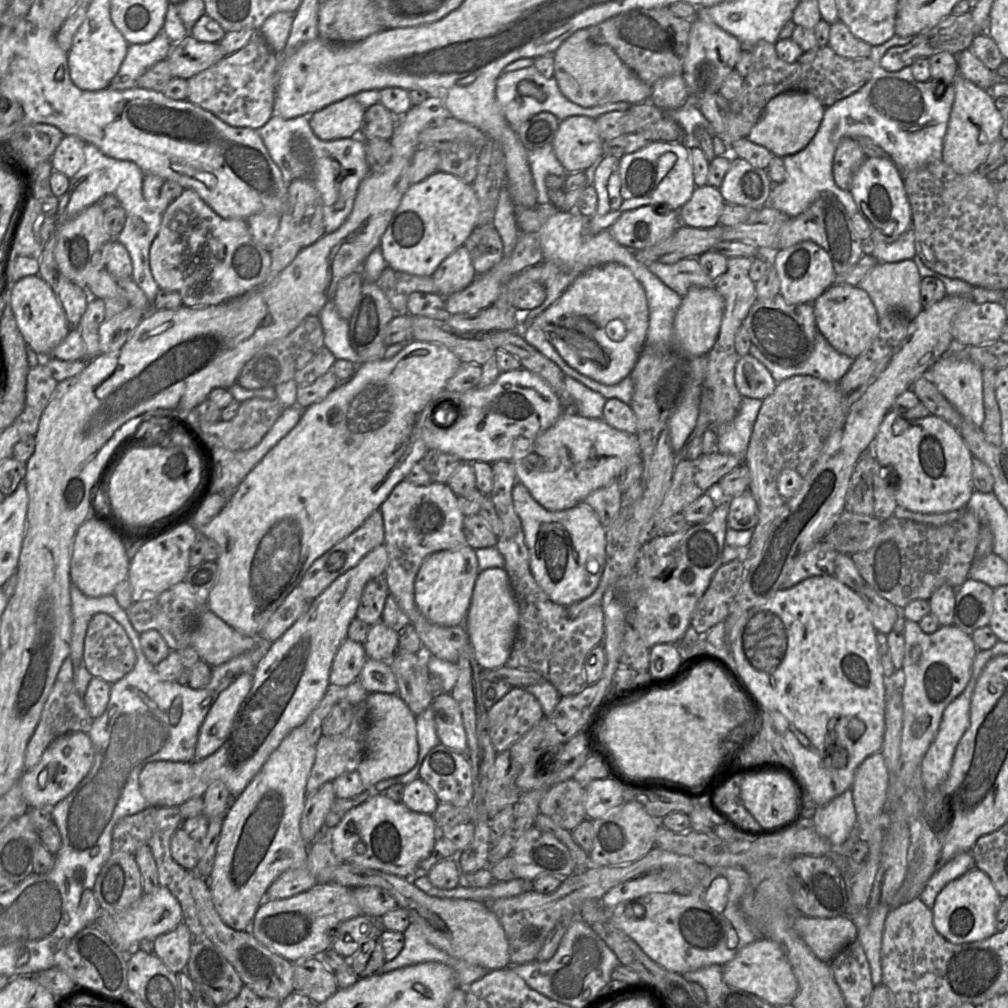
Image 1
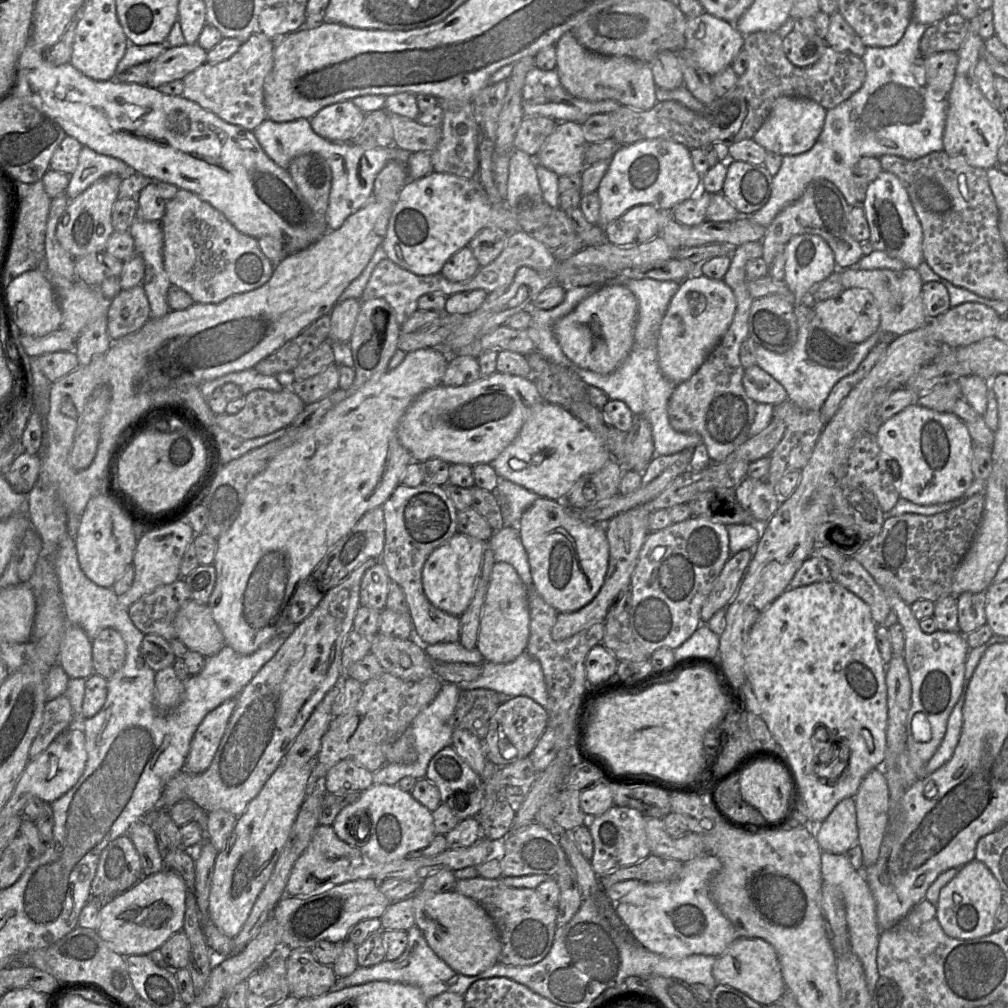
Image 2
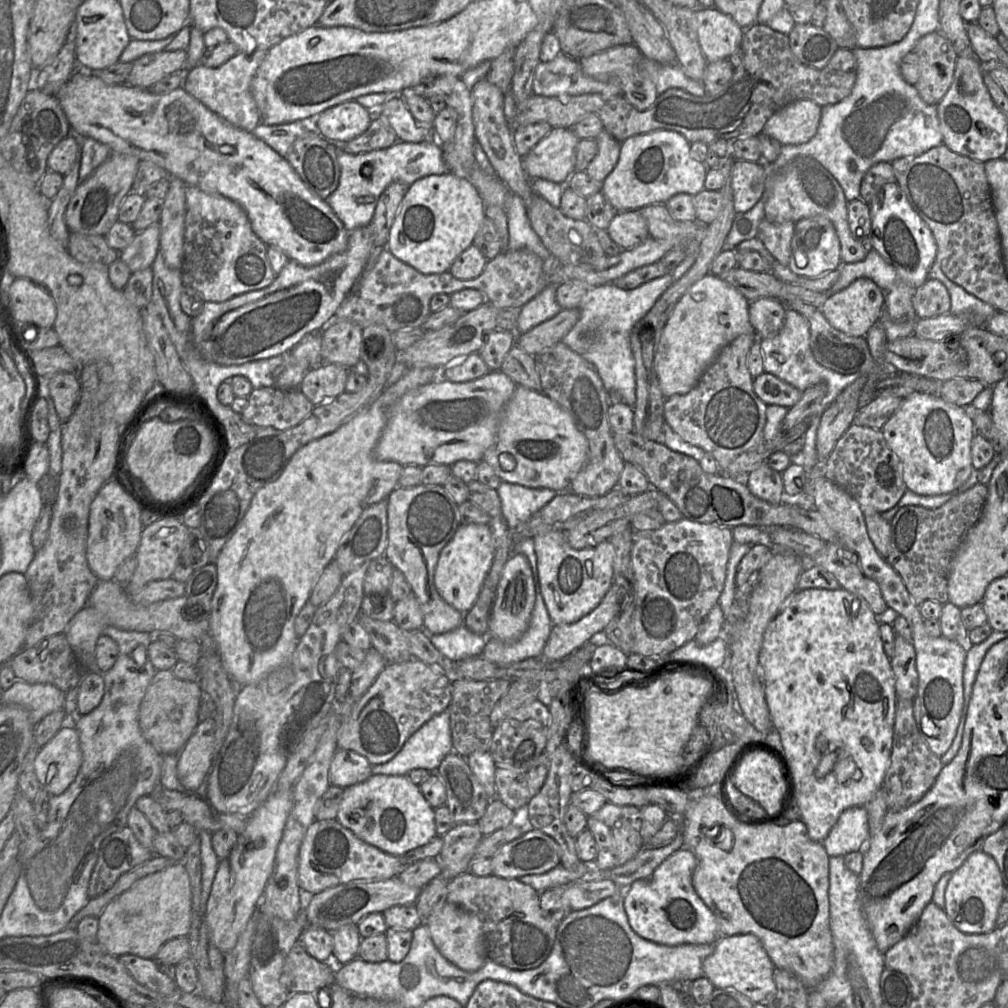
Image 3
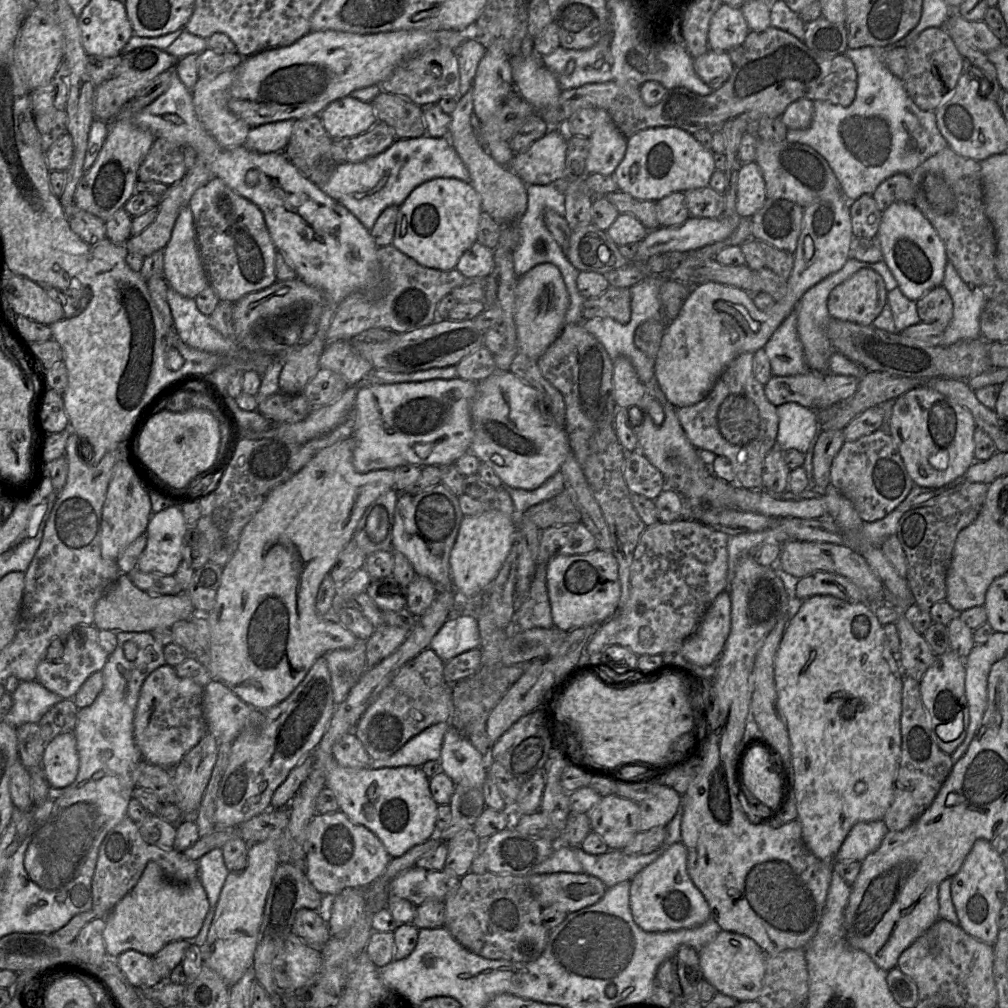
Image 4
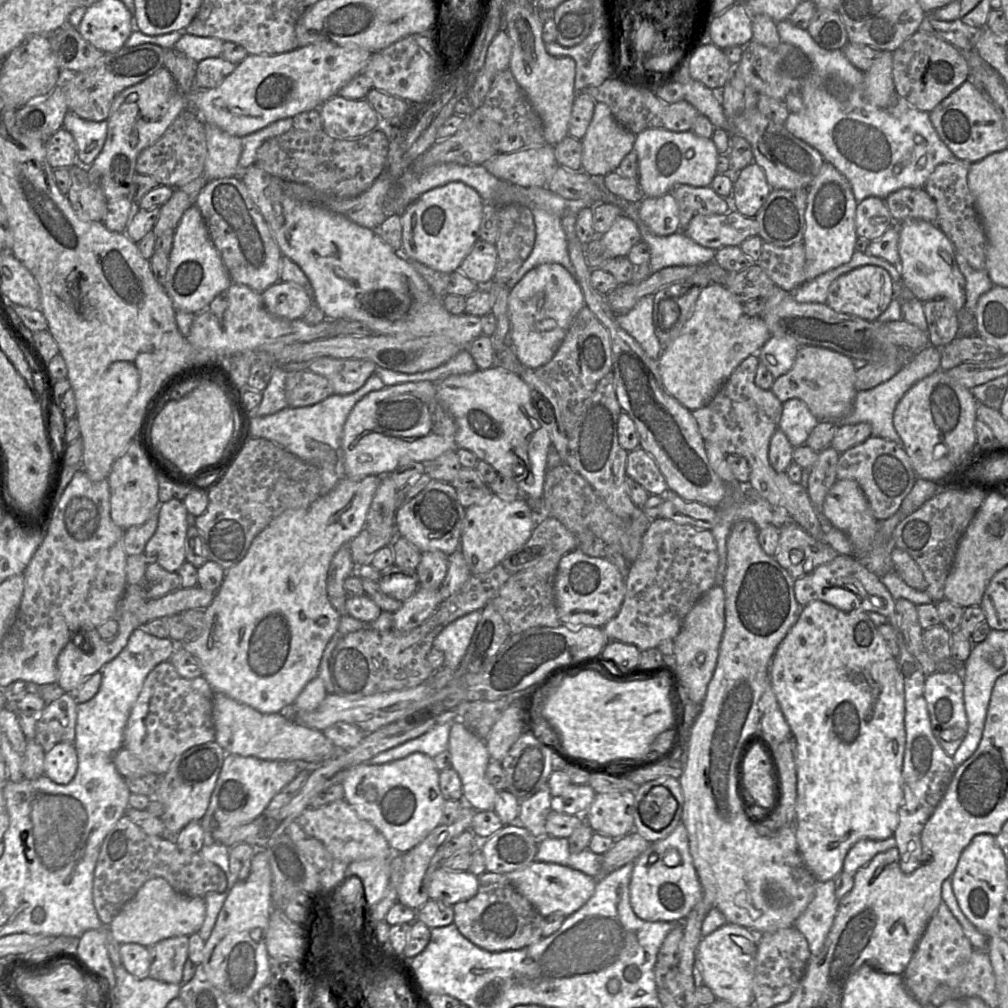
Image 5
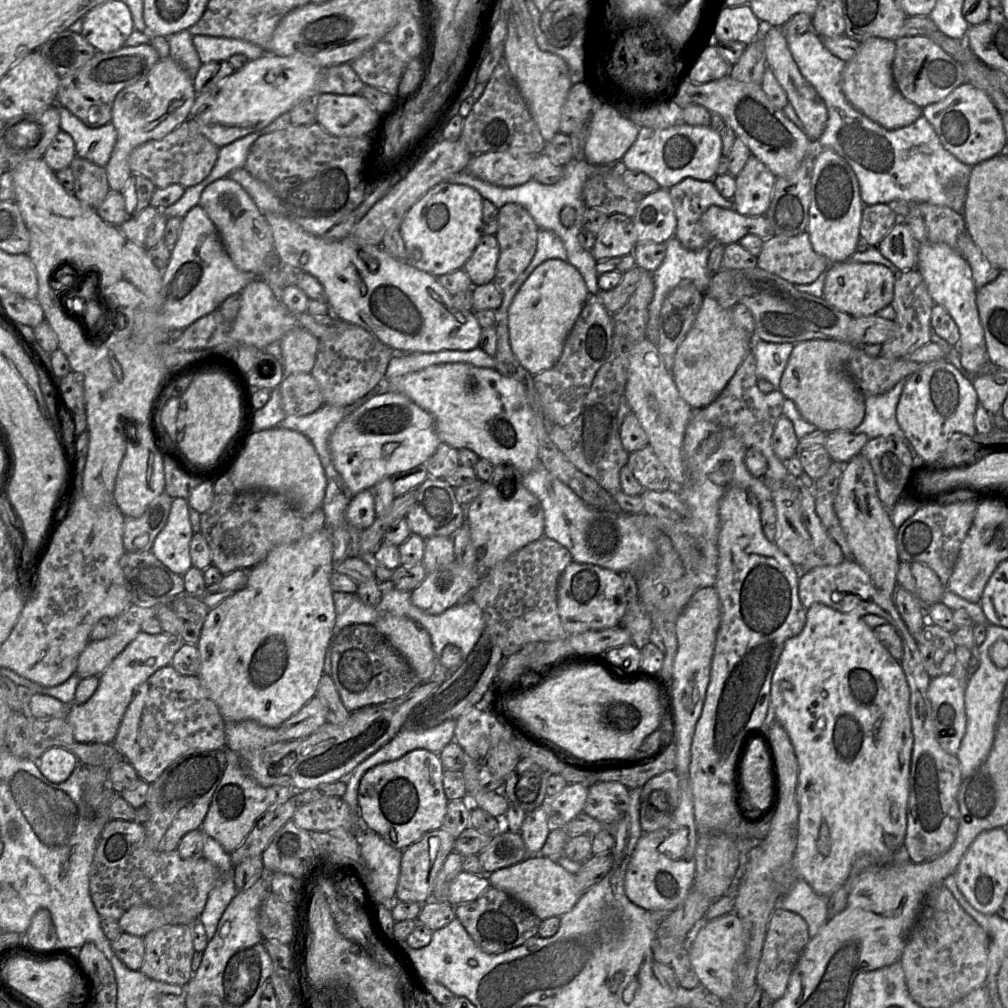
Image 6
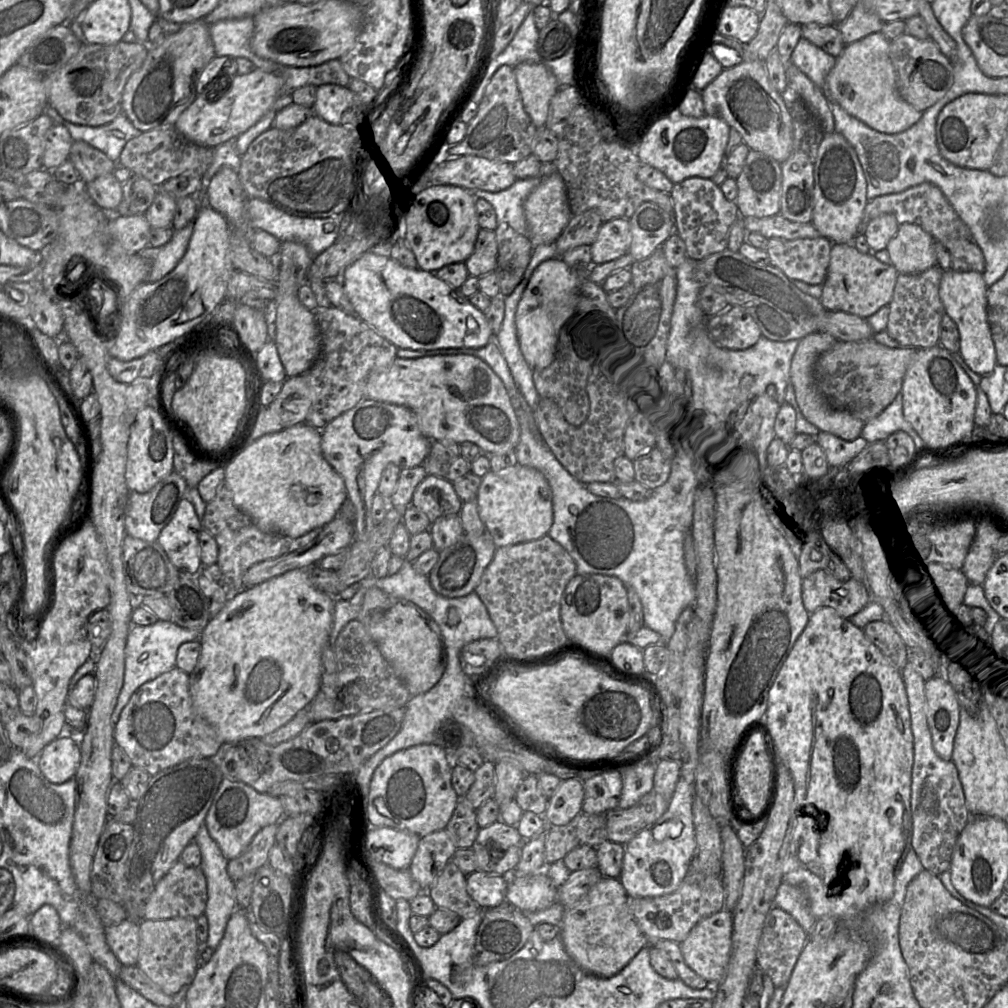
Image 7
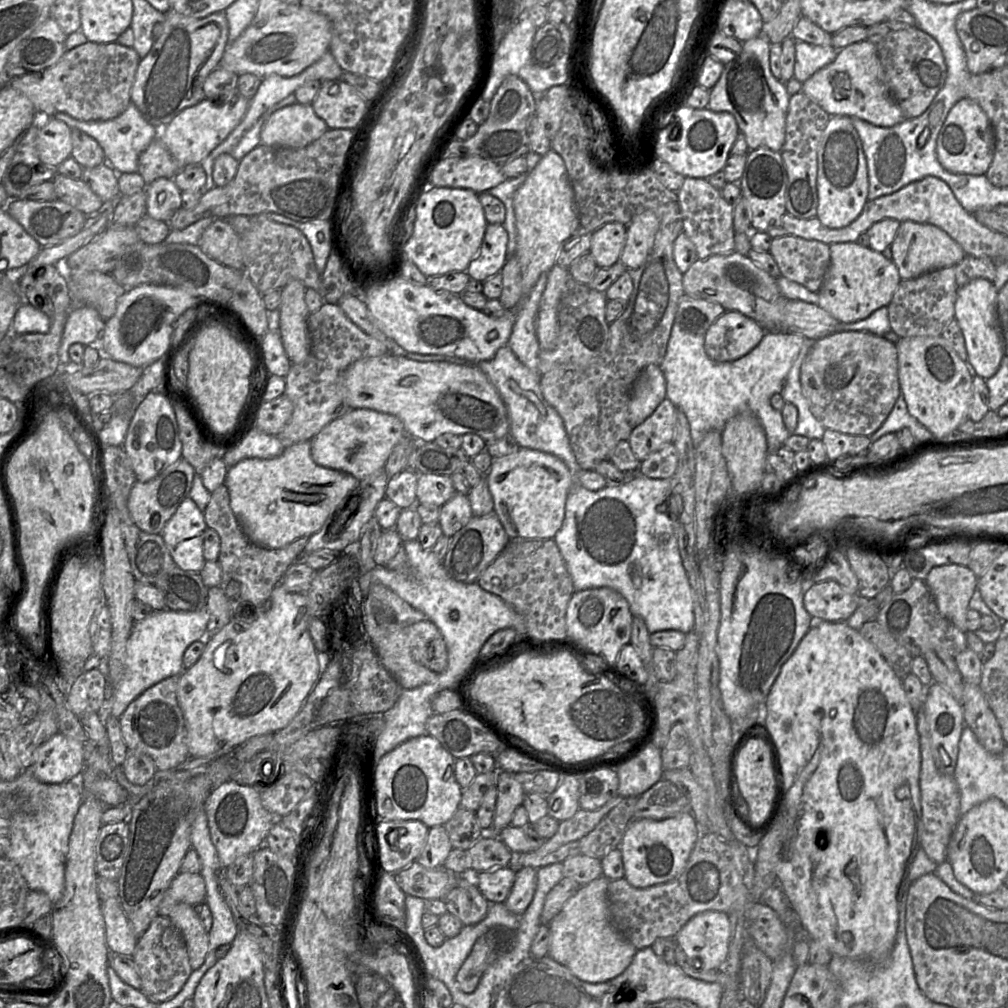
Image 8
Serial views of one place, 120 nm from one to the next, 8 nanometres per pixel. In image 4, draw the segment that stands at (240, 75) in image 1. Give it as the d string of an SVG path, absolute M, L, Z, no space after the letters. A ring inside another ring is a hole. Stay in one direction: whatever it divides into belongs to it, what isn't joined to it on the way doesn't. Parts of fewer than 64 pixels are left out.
M236 69L223 72L213 79L200 78L195 84L192 95L196 114L203 127L224 148L236 148L246 142L250 126L233 114L228 107L229 90L236 78Z

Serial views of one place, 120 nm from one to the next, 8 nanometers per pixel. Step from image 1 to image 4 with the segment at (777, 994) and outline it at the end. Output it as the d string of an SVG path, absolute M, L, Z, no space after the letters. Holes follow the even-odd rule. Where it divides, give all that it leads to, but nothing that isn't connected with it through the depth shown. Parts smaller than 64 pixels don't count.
M721 930L711 942L698 952L698 955L703 978L714 986L717 992L739 1002L758 999L767 955L753 939L735 932Z

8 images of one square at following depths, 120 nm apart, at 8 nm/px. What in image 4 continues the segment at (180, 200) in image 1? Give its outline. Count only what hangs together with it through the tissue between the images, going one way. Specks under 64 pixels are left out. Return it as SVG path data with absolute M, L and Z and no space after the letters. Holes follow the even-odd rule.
M213 178L206 185L198 188L193 194L193 196L191 197L189 206L193 213L201 261L208 280L208 285L215 290L220 301L229 301L229 302L235 303L245 295L265 289L277 281L275 259L276 259L276 253L278 250L271 239L270 233L268 231L268 228L264 219L264 215L262 211L259 209L259 207L257 207L254 203L252 203L248 199L239 195L237 192L231 189L228 185L225 184L224 181L222 181L219 178Z

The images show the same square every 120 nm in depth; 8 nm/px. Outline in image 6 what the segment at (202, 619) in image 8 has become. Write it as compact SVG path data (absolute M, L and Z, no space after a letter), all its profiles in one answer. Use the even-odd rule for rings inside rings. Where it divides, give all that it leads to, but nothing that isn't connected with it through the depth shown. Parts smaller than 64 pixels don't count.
M139 632L99 675L99 685L93 695L83 704L70 704L67 720L74 739L80 743L113 744L122 717L138 686L158 669L170 665L174 654L184 644L180 635Z

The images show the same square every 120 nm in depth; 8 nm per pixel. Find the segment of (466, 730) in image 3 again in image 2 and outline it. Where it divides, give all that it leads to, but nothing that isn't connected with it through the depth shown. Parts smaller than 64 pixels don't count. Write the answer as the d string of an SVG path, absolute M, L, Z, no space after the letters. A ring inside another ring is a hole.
M461 689L454 729L464 729L483 741L488 733L489 722L505 698L490 689Z

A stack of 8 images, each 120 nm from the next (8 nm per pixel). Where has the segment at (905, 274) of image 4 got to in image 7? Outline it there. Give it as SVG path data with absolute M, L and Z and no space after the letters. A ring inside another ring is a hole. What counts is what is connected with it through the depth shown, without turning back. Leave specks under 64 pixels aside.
M943 271L939 286L939 297L945 313L955 322L959 331L959 353L970 369L980 376L989 376L997 364L987 319L987 289L982 274L976 271Z

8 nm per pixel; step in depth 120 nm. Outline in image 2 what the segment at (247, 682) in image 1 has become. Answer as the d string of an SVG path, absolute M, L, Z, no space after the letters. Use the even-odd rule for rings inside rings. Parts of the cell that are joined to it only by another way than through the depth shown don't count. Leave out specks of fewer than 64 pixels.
M231 698L204 717L192 738L184 770L201 774L209 767L235 707L236 698Z

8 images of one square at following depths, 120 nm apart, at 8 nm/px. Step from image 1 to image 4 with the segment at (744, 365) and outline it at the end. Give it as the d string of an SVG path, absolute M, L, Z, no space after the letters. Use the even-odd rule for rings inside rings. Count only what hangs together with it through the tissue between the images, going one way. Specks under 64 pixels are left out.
M808 370L792 376L771 376L764 385L764 393L774 406L795 402L812 409L817 392L823 384L826 372Z

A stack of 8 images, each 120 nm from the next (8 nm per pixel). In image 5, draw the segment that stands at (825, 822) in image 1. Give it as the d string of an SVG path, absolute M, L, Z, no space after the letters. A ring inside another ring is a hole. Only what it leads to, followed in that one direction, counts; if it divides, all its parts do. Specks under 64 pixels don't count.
M894 837L885 840L860 840L850 848L845 856L843 871L854 877L856 872L868 864L878 853L895 846Z

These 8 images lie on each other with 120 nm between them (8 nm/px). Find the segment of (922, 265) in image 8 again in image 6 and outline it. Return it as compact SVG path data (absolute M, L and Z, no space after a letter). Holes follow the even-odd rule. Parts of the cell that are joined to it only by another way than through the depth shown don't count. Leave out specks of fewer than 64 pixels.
M898 221L876 246L898 270L916 268L920 243L910 228Z

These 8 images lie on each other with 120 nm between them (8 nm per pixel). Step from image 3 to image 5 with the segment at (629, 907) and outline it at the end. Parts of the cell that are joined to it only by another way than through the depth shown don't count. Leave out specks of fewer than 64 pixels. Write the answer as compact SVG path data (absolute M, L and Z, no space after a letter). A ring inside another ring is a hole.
M682 822L664 839L650 843L634 861L629 885L630 904L642 920L678 923L702 899L703 888L689 851L687 829Z

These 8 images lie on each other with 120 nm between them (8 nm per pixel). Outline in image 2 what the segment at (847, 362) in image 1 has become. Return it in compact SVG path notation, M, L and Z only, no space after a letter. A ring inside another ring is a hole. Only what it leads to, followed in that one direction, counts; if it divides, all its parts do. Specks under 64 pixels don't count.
M797 304L794 312L797 319L797 339L793 347L785 353L776 353L756 344L756 365L779 382L786 390L788 399L805 410L820 411L829 393L843 377L852 374L865 359L870 350L883 338L883 332L877 331L864 342L857 344L852 360L841 369L827 368L811 360L806 351L809 324L813 317L814 305Z

